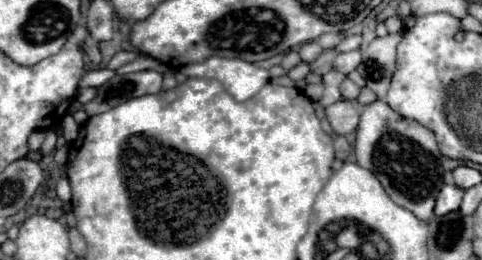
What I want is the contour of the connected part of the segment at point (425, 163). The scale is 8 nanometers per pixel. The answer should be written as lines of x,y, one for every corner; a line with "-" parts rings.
383,100
367,104
357,126
355,158
359,166
371,170
379,178
395,204
411,210
419,220
431,220
435,216
433,208
439,182
443,180
443,166
435,134
429,128
399,116

